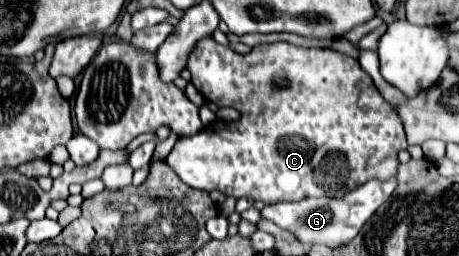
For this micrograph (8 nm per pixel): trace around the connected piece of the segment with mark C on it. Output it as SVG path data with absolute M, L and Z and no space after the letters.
M203 38L189 54L187 70L191 72L191 84L205 100L231 106L241 114L235 122L213 122L199 134L175 142L165 162L191 188L221 190L233 198L247 196L275 204L309 196L343 196L371 178L393 178L397 174L397 154L407 148L403 122L373 86L371 76L351 56L341 52L267 54L267 44L255 46L249 54L237 54L213 38Z

